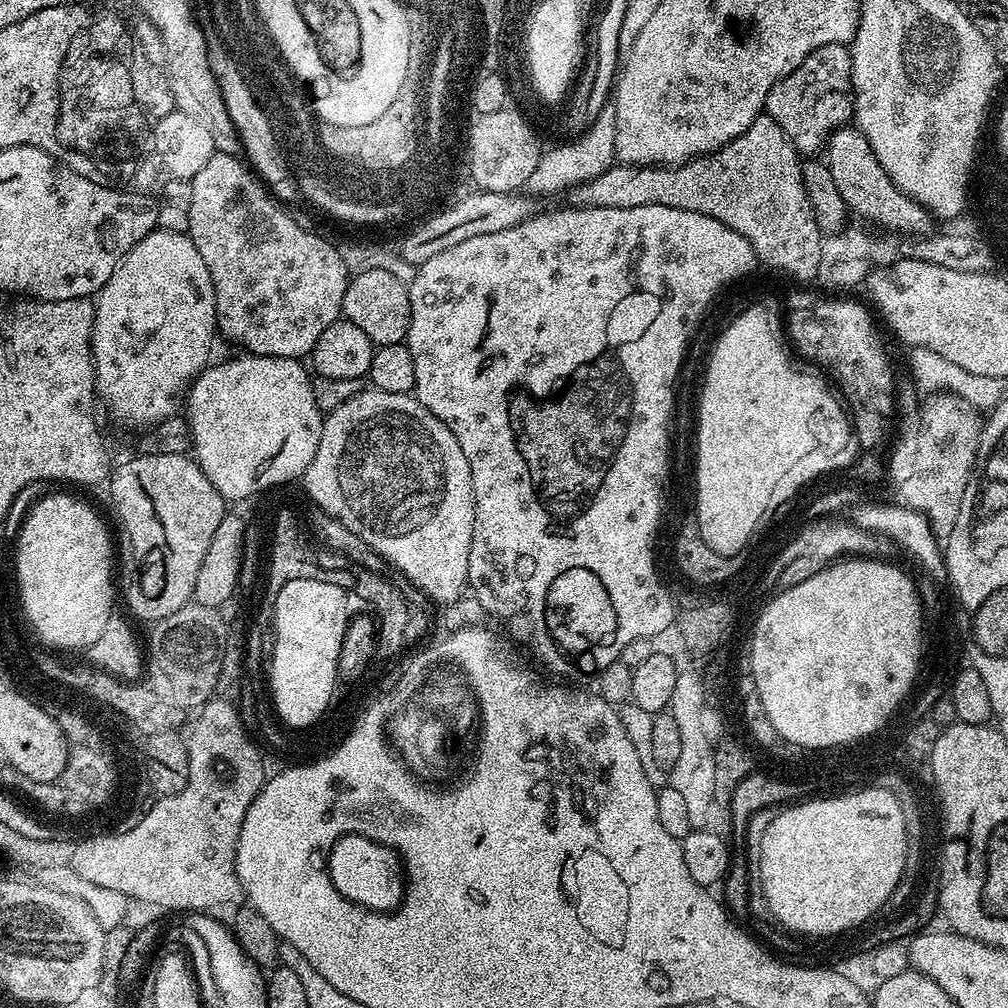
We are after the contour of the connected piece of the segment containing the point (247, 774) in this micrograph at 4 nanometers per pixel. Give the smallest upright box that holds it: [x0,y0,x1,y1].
[70,698,266,914]

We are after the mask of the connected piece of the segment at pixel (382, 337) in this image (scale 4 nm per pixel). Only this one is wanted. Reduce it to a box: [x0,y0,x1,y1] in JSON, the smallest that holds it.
[342,268,410,346]

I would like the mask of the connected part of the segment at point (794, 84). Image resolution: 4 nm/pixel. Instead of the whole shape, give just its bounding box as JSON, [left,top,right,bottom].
[764,44,853,158]

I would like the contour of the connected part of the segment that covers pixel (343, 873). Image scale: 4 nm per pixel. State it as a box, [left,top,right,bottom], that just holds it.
[324,828,412,920]

